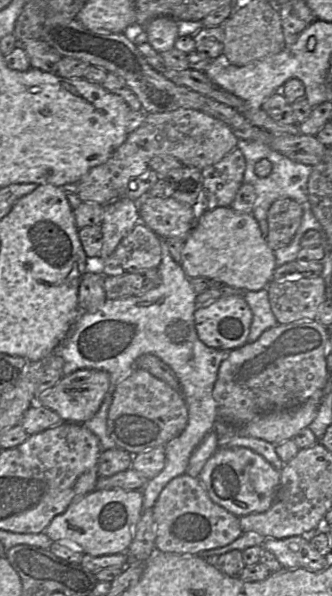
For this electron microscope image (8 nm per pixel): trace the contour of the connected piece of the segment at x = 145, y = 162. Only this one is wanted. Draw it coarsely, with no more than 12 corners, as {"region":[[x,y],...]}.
{"region":[[198,110],[147,113],[110,158],[77,183],[105,206],[157,155],[199,170],[236,148]]}

